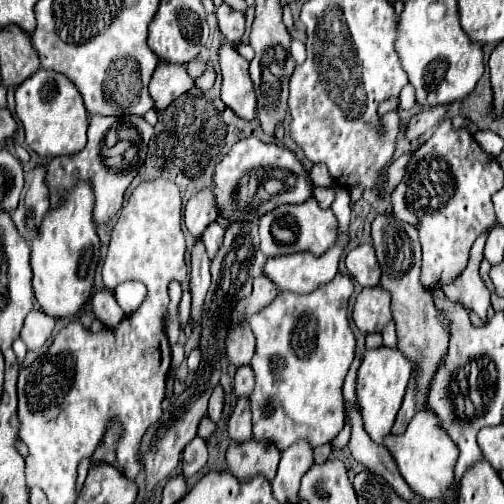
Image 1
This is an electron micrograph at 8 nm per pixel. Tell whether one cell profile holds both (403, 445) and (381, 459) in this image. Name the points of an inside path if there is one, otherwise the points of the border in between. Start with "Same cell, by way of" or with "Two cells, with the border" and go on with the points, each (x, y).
Two cells, with the border (383, 443), (393, 454), (393, 459), (395, 459), (403, 479), (416, 493), (417, 499)

